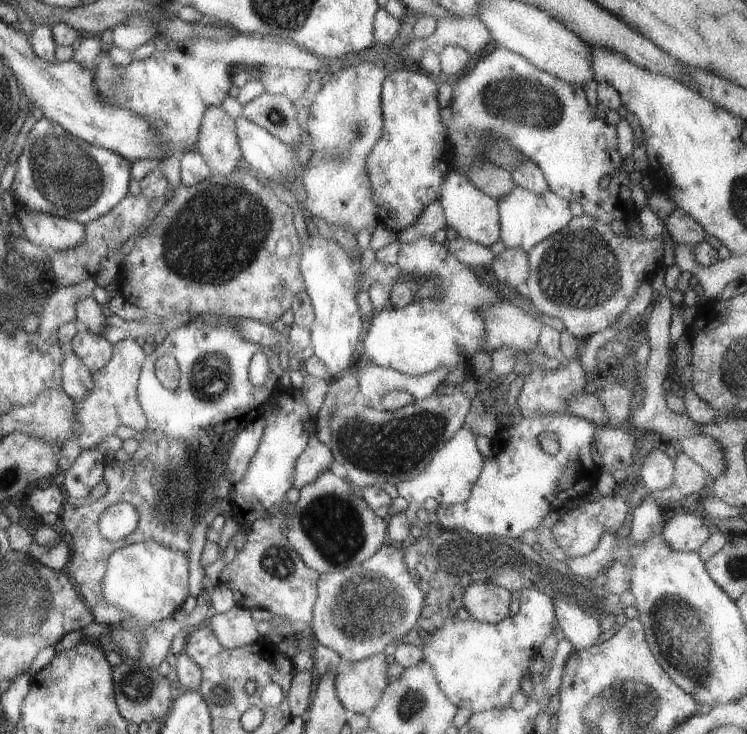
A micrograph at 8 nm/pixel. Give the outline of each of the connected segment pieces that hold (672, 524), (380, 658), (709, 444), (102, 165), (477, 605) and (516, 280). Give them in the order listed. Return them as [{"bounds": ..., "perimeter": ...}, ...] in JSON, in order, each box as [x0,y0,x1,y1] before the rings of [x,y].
[{"bounds":[660,510,710,552],"perimeter":[[[677,510],[669,515],[660,535],[671,549],[696,552],[710,532],[699,514]]]},{"bounds":[334,651,390,716],"perimeter":[[[384,651],[372,654],[353,661],[347,670],[336,672],[334,689],[348,716],[369,714],[380,699],[382,690],[390,681],[386,675],[385,655]]]},{"bounds":[676,434,726,478],"perimeter":[[[698,434],[676,441],[681,444],[680,452],[696,462],[711,478],[717,478],[723,474],[726,469],[724,450],[715,439]]]},{"bounds":[10,116,131,225],"perimeter":[[[43,116],[36,121],[25,138],[21,153],[16,158],[15,176],[10,185],[13,191],[11,200],[26,213],[43,213],[56,217],[67,217],[84,225],[94,218],[112,209],[128,192],[127,184],[131,180],[131,163],[110,150],[99,148],[78,139],[64,131]]]},{"bounds":[462,581,509,625],"perimeter":[[[489,581],[472,582],[462,592],[462,607],[473,620],[496,625],[508,614],[509,591]]]},{"bounds":[489,247,529,289],"perimeter":[[[519,247],[503,249],[490,262],[489,268],[499,282],[505,282],[511,289],[520,287],[529,276],[527,253]]]}]

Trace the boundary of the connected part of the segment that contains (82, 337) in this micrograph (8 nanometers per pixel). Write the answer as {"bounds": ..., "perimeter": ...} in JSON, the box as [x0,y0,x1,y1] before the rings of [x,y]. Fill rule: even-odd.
{"bounds":[68,329,112,372],"perimeter":[[[79,329],[68,348],[90,372],[98,371],[112,355],[112,344],[103,336]]]}

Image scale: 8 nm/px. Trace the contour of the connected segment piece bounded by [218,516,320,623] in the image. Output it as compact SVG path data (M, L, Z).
M279 516L275 519L255 519L247 528L241 550L222 566L218 574L218 584L225 585L234 594L236 604L245 610L265 609L289 622L310 622L316 599L316 580L320 574L305 566L300 556L287 544L281 532L282 521Z

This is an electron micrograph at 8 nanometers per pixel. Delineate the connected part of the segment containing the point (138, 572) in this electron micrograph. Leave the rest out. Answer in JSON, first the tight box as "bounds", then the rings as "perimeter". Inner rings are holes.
{"bounds":[100,541,189,660],"perimeter":[[[137,541],[134,543],[124,544],[123,546],[117,546],[117,548],[107,557],[106,569],[100,580],[100,599],[106,605],[113,607],[115,610],[114,616],[106,623],[106,626],[110,629],[110,632],[108,633],[115,641],[115,644],[117,644],[119,648],[123,648],[125,656],[141,660],[140,654],[142,653],[142,648],[144,647],[145,642],[149,642],[142,636],[142,632],[146,631],[146,628],[150,627],[151,623],[156,623],[156,620],[164,619],[165,617],[171,615],[173,611],[181,608],[181,604],[183,604],[185,598],[189,596],[187,593],[187,565],[187,557],[182,552],[164,547],[163,545],[157,544],[155,541]]]}

